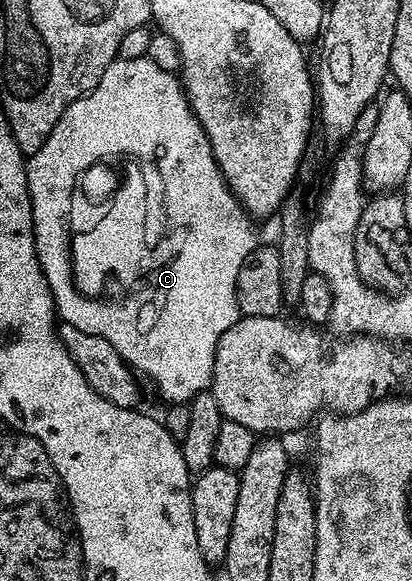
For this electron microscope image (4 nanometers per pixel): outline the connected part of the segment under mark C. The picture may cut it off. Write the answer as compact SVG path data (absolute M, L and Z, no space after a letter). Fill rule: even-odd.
M148 56L138 59L115 59L104 71L100 83L96 83L93 91L73 101L64 111L64 115L60 115L56 127L52 127L52 131L44 139L44 147L40 147L40 151L29 154L26 161L26 186L30 192L32 215L34 216L36 255L50 284L50 293L54 297L54 308L57 316L61 320L63 317L66 320L65 324L79 334L102 336L104 339L108 339L112 343L112 347L116 347L116 351L124 358L127 365L137 370L143 378L146 376L154 384L155 391L166 400L166 403L188 403L198 393L207 392L211 388L214 356L217 353L220 337L240 318L238 304L236 303L236 275L240 275L240 267L244 267L244 259L248 259L248 255L253 251L254 246L259 244L260 237L254 234L253 223L255 224L255 222L252 220L251 214L246 212L245 207L234 198L232 190L226 186L220 167L212 155L208 135L204 135L204 127L200 127L196 115L190 110L190 104L181 80L175 74L158 67L156 63L150 61ZM102 149L111 149L112 152L123 153L126 157L134 156L131 161L123 163L122 174L119 176L120 180L117 184L113 184L113 181L118 177L116 170L106 169L102 173ZM130 181L140 181L140 187L144 189L144 197L142 197L144 199L144 223L142 223L144 233L138 235L138 239L144 237L146 257L144 257L142 265L136 269L136 273L132 277L128 277L128 281L122 281L120 277L116 277L116 273L106 273L104 283L100 283L100 287L98 287L98 283L88 281L90 279L90 273L88 273L88 237L108 217L112 207L118 205L118 195L126 193ZM200 189L206 189L208 193L214 193L216 195L214 203L204 201L204 205L200 205L198 199L196 201L190 199L190 197L184 199L180 195L180 193L196 193L196 191L200 193Z

